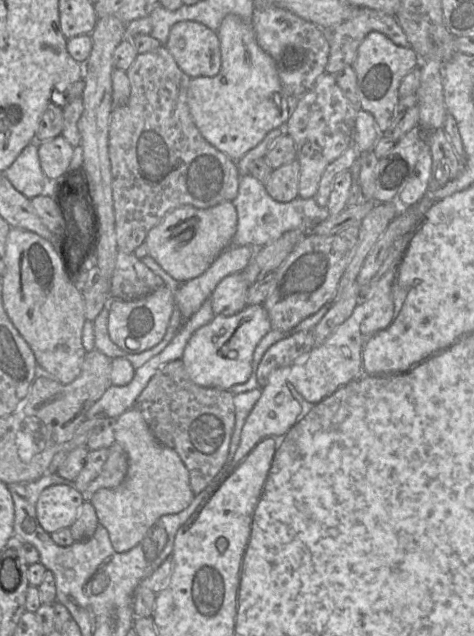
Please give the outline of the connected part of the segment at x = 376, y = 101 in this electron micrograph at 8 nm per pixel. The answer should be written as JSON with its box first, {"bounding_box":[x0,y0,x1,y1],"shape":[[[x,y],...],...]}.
{"bounding_box":[351,31,421,132],"shape":[[[372,31],[361,42],[351,67],[357,76],[360,110],[371,113],[381,132],[385,132],[394,120],[394,111],[399,101],[399,86],[402,79],[420,65],[421,58],[410,47],[396,45],[383,33]]]}

